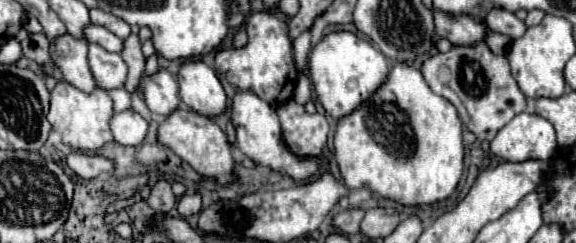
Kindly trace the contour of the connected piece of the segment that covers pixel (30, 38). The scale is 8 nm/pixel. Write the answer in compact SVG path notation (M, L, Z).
M35 33L35 35L27 35L27 39L21 41L23 47L23 55L37 61L37 63L47 63L51 61L49 55L49 39L43 33Z

